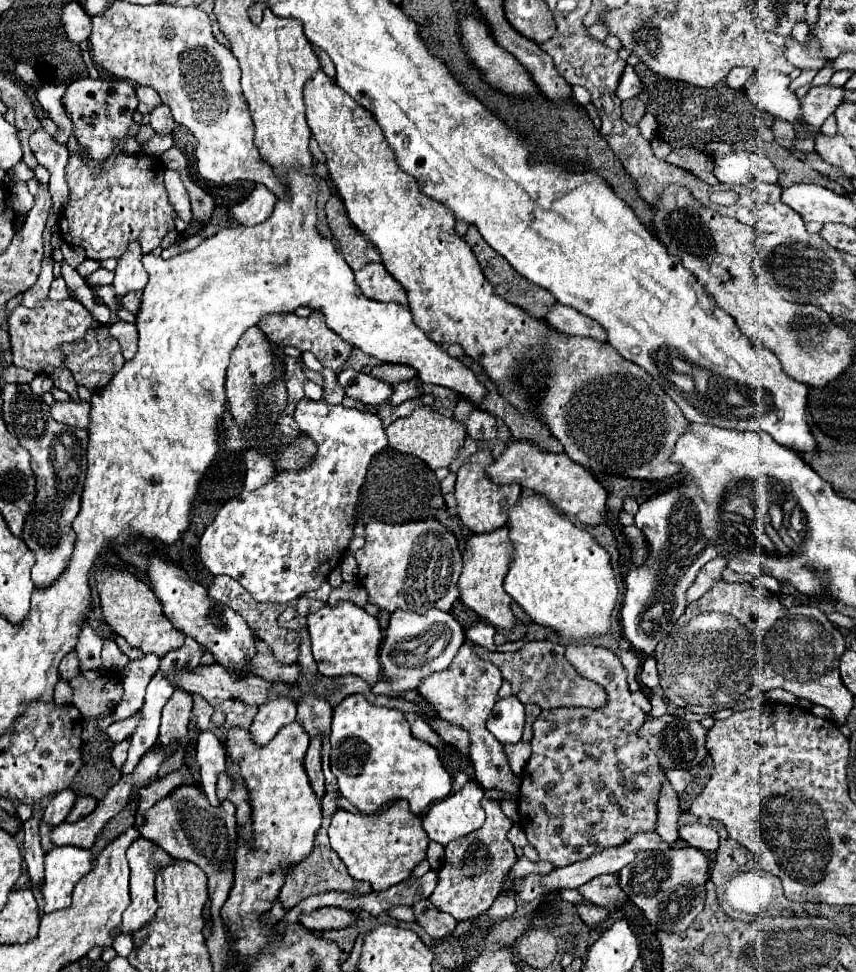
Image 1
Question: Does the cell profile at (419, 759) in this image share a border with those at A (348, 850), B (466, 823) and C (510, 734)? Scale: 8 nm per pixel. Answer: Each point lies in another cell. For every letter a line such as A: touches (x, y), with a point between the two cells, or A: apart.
A: touches (408, 806)
B: touches (434, 803)
C: apart

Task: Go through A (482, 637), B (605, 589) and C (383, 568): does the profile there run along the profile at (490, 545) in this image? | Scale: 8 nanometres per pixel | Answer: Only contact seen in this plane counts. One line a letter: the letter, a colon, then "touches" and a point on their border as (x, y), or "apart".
A: touches (490, 624)
B: touches (508, 563)
C: touches (459, 576)

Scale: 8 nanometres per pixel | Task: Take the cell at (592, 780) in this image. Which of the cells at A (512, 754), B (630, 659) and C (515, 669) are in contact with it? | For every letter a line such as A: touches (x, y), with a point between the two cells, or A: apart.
A: touches (527, 760)
B: touches (625, 671)
C: touches (583, 677)

